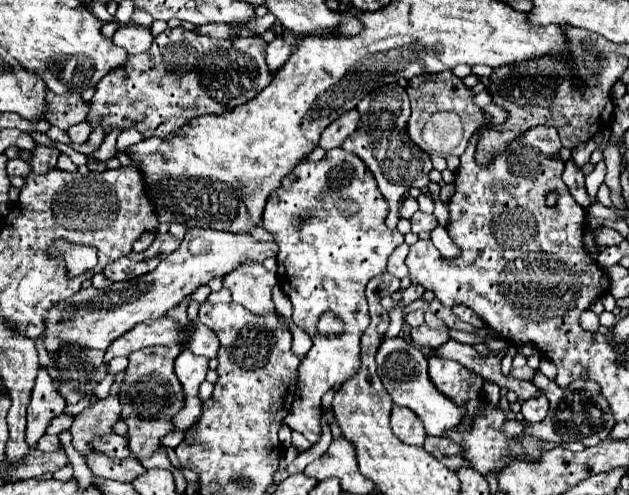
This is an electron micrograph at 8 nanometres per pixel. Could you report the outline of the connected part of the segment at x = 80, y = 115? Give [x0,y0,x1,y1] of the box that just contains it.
[47,93,89,129]

